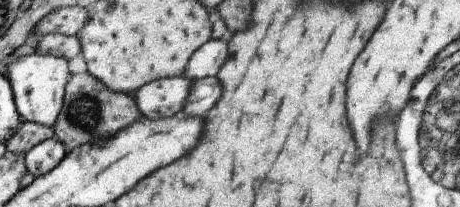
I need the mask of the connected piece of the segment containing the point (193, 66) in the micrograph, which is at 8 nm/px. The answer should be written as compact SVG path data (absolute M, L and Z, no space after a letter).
M221 39L207 41L189 60L183 76L185 78L205 78L215 76L219 72L219 66L227 58L227 44Z

